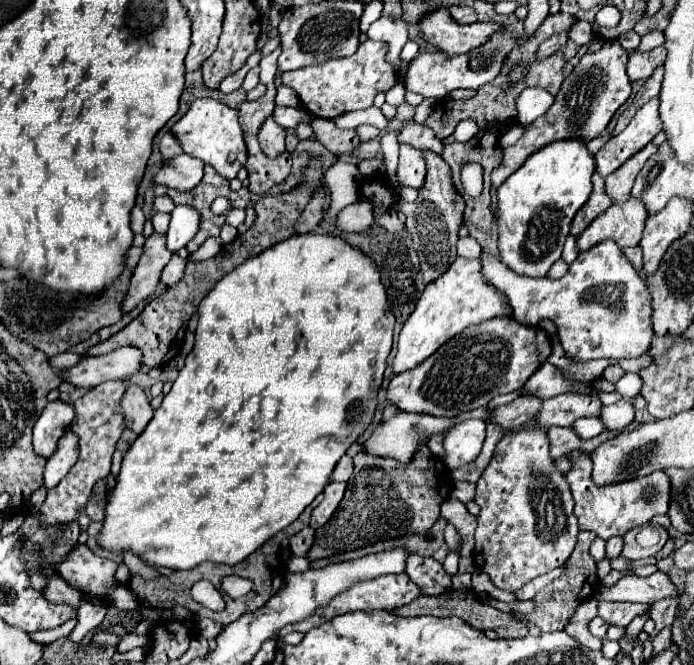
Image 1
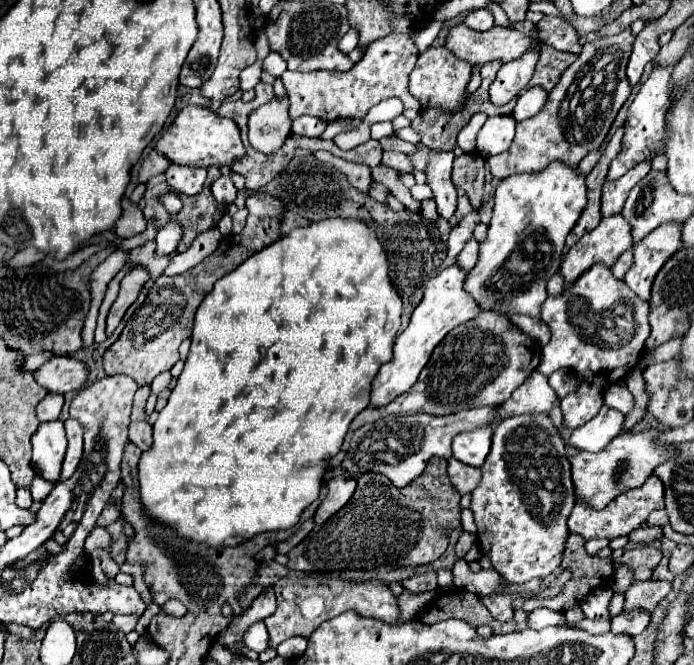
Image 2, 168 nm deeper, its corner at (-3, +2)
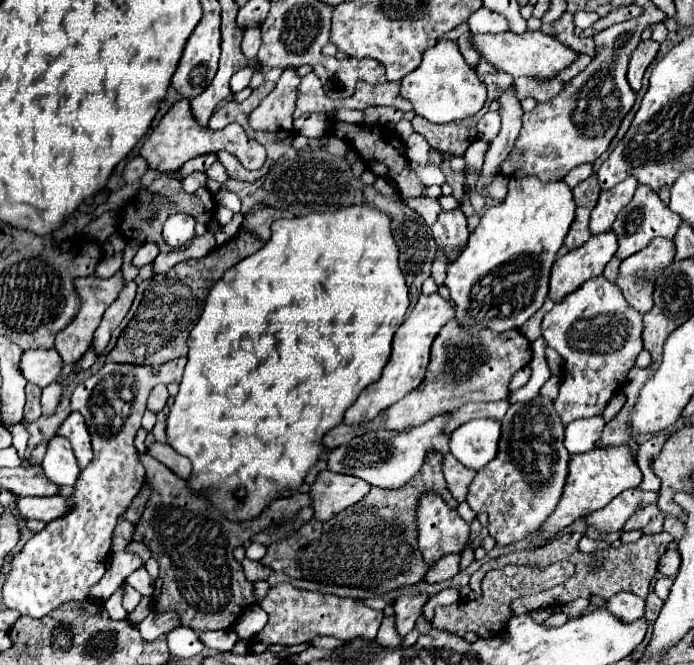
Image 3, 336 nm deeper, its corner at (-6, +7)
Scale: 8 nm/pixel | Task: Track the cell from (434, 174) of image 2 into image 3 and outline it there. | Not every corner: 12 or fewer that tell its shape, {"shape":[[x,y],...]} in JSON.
{"shape":[[460,207],[442,211],[432,235],[452,259],[468,241]]}

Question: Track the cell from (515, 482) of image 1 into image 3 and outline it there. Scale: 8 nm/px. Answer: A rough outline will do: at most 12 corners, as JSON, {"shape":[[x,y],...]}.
{"shape":[[546,397],[504,415],[468,505],[500,547],[558,507],[570,453]]}

